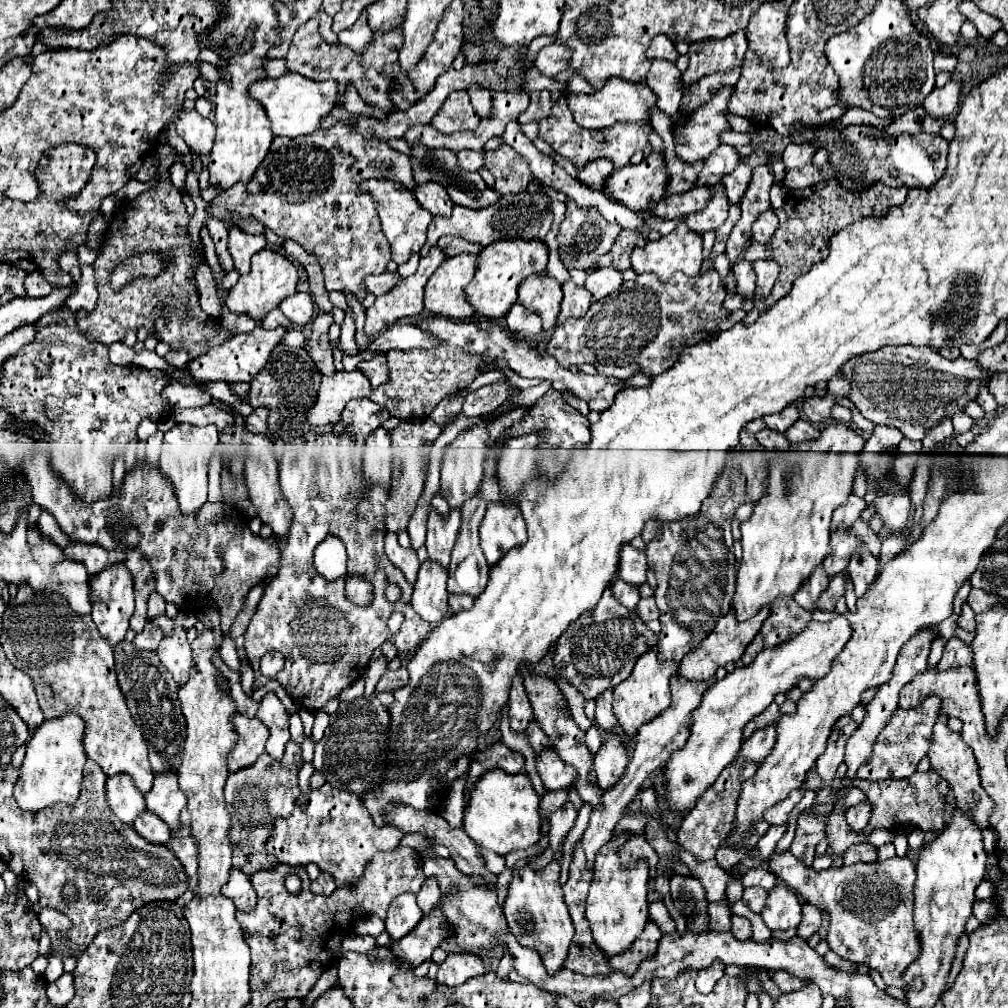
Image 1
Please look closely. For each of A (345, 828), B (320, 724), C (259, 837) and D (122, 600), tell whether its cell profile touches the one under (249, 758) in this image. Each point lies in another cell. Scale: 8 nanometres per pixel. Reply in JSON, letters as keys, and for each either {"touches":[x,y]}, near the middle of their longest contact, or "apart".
{"A":"apart","B":"apart","C":{"touches":[248,766]},"D":"apart"}

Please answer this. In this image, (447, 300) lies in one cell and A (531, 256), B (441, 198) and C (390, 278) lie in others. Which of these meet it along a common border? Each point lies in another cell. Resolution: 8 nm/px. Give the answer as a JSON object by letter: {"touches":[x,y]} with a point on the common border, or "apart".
{"A":{"touches":[468,284]},"B":"apart","C":"apart"}

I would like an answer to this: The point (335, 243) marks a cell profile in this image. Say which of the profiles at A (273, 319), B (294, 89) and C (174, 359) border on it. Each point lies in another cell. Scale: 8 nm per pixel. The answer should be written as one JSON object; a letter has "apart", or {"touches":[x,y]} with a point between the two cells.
{"A":"apart","B":{"touches":[297,135]},"C":"apart"}

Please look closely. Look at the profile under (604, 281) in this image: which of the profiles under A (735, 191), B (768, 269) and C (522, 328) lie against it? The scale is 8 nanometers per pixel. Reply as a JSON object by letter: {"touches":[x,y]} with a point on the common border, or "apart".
{"A":"apart","B":"apart","C":"apart"}

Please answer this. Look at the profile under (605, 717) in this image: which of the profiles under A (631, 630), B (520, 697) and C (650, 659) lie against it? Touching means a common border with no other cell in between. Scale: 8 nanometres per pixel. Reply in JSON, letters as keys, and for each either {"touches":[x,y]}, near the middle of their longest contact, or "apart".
{"A":{"touches":[603,691]},"B":"apart","C":{"touches":[612,709]}}

